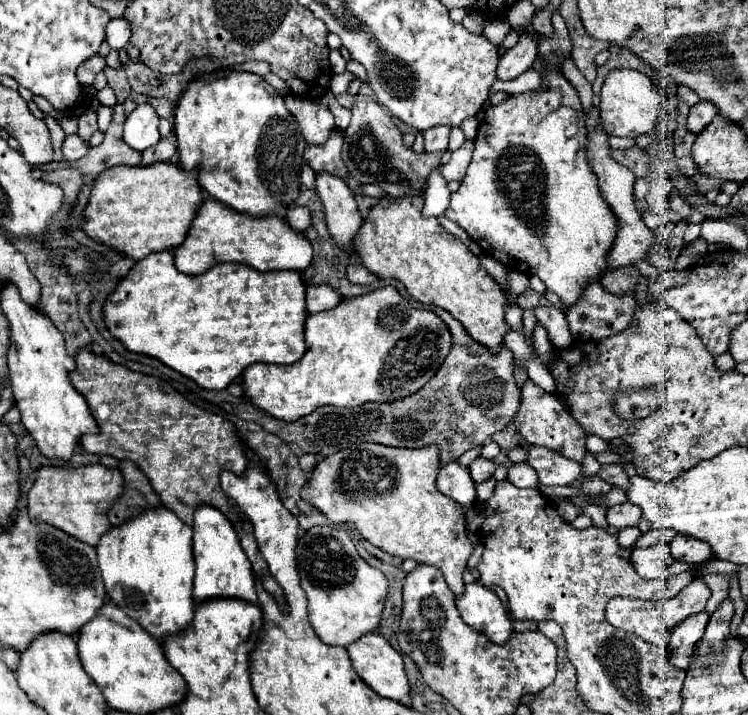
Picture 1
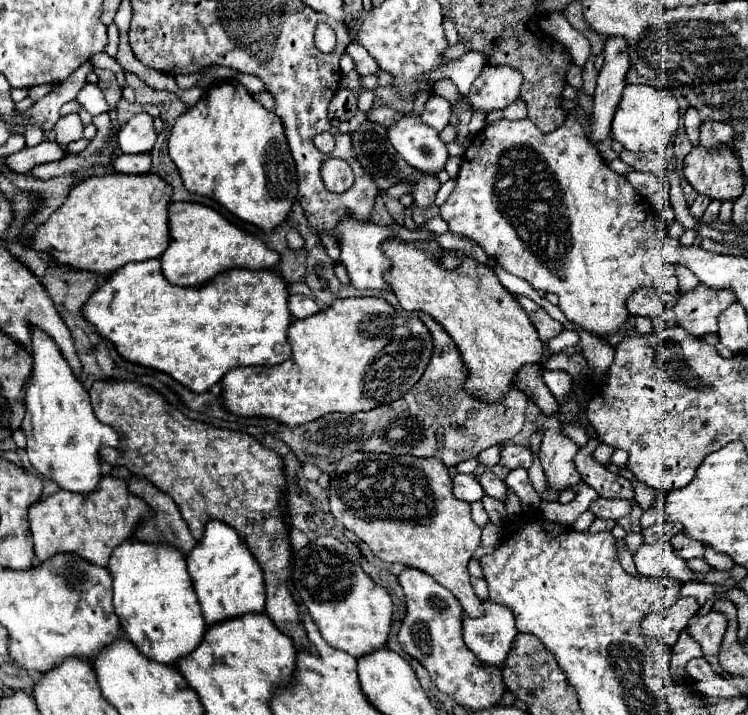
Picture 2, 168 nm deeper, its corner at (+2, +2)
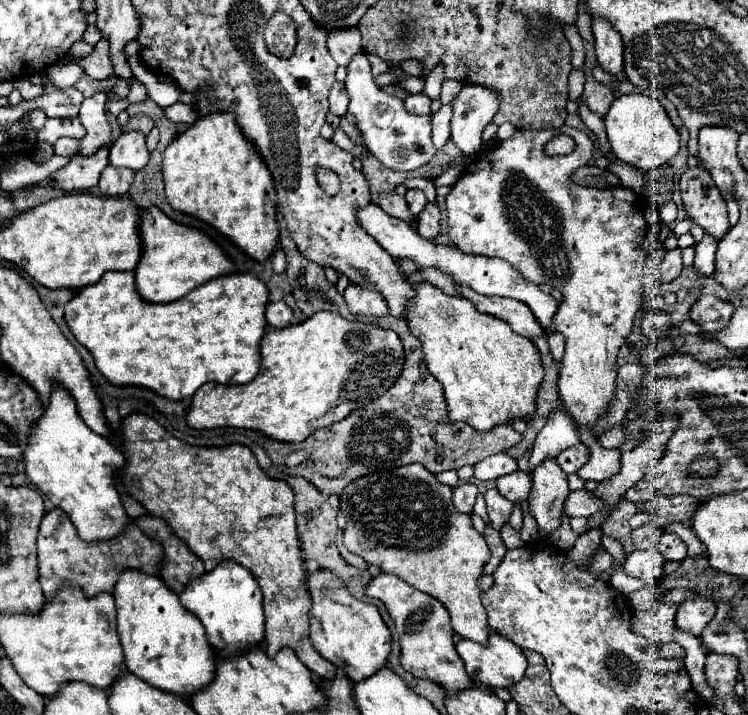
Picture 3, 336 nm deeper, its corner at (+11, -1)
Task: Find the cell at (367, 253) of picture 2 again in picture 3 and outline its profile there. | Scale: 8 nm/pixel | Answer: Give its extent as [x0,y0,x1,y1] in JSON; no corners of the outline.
[344,284,388,316]

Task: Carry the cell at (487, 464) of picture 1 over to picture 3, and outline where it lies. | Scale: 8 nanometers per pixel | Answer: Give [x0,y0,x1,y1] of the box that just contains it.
[484,488,512,528]

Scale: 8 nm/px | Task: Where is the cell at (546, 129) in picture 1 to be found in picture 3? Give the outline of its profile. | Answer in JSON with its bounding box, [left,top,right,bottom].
[446,126,658,426]

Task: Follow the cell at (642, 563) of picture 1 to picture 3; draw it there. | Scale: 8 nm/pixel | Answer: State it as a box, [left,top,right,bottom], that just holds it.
[624,550,664,584]

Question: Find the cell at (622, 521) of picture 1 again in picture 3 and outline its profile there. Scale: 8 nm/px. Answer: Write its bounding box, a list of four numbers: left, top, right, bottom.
[566,490,604,516]

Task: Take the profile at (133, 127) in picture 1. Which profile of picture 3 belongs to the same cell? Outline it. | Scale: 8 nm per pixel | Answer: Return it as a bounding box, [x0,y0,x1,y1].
[110,132,148,170]

